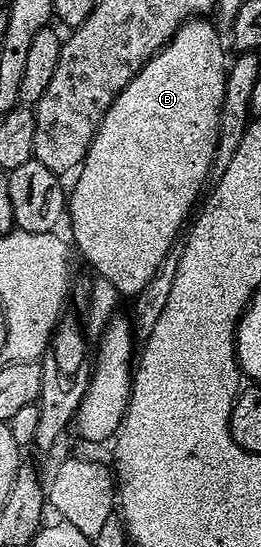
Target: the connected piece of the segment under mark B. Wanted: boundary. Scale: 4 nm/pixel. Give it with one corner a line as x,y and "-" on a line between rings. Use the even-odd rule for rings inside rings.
204,18
189,20
186,24
181,24
180,28
172,36
172,41
165,48
154,53
142,66
142,70
129,82
118,94
118,98
106,110
102,122
98,126
96,136
92,139
92,145
87,154
84,155
84,163
79,169
80,177
76,180
76,185
70,188
70,195
66,200
66,216
70,221
72,219
71,243
88,259
88,264
97,273
99,279
110,282
116,287
117,293
128,295
128,298
135,297
146,286
154,274
162,266
168,251
177,243
176,235
185,227
189,219
188,211
192,207
197,207
196,199
200,196
200,191
204,188
204,183
210,180
212,170
212,159
216,157
216,143
218,142
218,114
222,106
222,98
226,90
226,60
224,64
224,48
220,45
221,33
215,23
209,22

